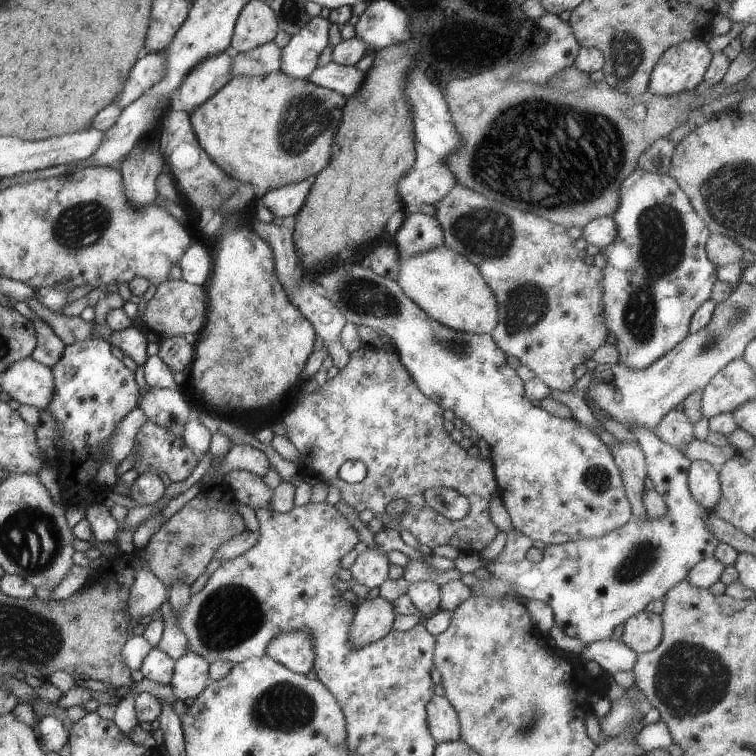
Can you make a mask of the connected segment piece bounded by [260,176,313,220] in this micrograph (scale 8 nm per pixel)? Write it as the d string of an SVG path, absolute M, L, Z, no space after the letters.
M313 176L297 183L269 190L260 200L273 217L283 220L291 216L295 217L305 201L312 183Z

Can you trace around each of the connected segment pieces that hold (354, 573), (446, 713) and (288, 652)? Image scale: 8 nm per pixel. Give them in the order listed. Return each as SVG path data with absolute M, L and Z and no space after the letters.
M366 549L357 554L355 562L348 570L353 582L369 590L378 588L387 579L388 565L385 554L378 550Z
M435 696L425 706L426 726L435 743L457 741L460 738L460 729L455 710L442 696Z
M305 630L277 634L265 648L266 656L291 672L306 675L314 662L312 638Z

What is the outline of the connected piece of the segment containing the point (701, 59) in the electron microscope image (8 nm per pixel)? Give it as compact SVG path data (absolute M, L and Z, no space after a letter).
M700 38L672 45L655 62L649 76L648 92L657 97L671 97L695 89L712 58Z

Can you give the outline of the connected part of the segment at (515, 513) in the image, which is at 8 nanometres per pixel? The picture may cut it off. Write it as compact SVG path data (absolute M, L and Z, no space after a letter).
M344 256L323 262L318 268L321 270L313 276L309 272L309 278L307 274L301 274L301 281L323 288L325 299L338 309L346 323L355 327L363 325L385 335L417 389L442 410L454 413L489 445L498 497L514 530L531 541L538 540L549 545L601 537L629 521L630 505L608 448L585 425L574 419L552 416L540 407L532 406L525 397L524 382L506 365L505 354L495 345L489 333L475 335L441 325L406 298L395 281L374 274L357 262L350 264Z

